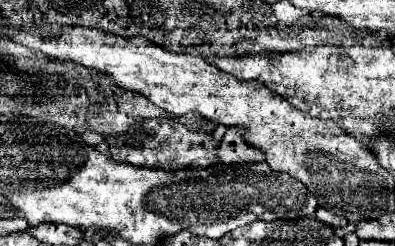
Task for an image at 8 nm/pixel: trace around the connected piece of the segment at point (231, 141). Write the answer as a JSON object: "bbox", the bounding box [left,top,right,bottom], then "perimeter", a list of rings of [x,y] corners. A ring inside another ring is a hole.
{"bbox":[218,128,264,164],"perimeter":[[[228,128],[226,136],[220,142],[218,148],[220,162],[224,164],[248,164],[248,162],[264,162],[264,152],[258,148],[252,148],[244,142],[244,130]]]}

